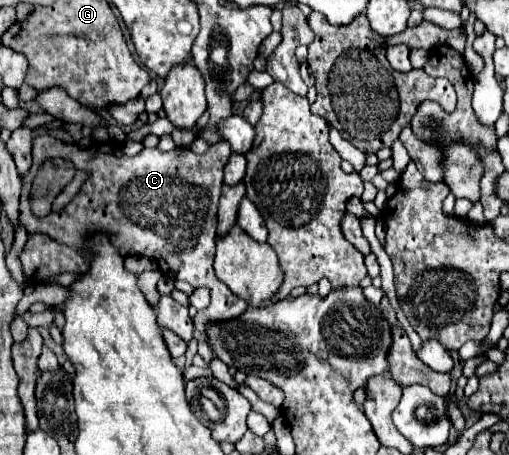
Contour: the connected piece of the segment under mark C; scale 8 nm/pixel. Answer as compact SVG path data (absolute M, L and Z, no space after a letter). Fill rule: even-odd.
M49 134L33 140L33 166L23 180L21 218L19 222L33 232L43 232L57 242L73 246L75 250L89 250L89 240L95 234L107 234L121 256L141 254L153 258L161 272L173 280L185 280L193 288L207 286L211 303L193 318L199 334L207 334L207 324L227 322L247 310L247 302L229 292L229 288L215 276L215 228L217 204L223 186L223 168L231 156L227 142L219 142L205 154L195 154L191 148L175 148L161 152L157 148L143 148L137 156L125 156L121 142L103 142L91 148L77 148L61 142ZM49 158L67 158L77 170L87 172L87 180L77 196L59 212L49 212L37 218L29 206L31 182Z

